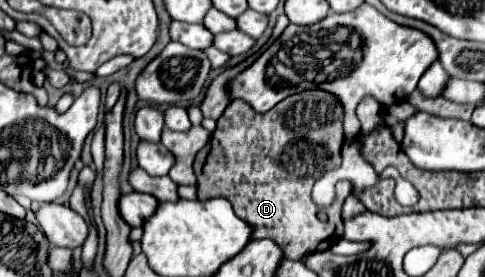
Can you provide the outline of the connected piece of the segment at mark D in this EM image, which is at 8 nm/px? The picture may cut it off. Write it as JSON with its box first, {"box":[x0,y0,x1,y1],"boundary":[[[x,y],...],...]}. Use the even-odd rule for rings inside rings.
{"box":[194,90,352,260],"boundary":[[[306,90],[302,94],[288,96],[270,110],[270,114],[254,114],[250,106],[242,100],[232,100],[224,114],[216,120],[216,130],[212,132],[208,144],[200,150],[194,162],[194,172],[198,178],[198,198],[226,198],[236,216],[252,226],[252,238],[270,238],[274,240],[286,258],[300,260],[306,254],[328,250],[336,242],[324,242],[328,238],[340,240],[344,234],[342,224],[342,204],[352,192],[348,180],[336,184],[336,200],[328,208],[308,204],[314,182],[332,168],[340,166],[340,148],[342,148],[342,106],[338,98],[324,94],[322,90]]]}

